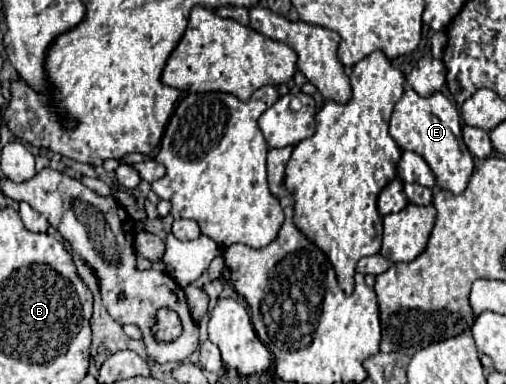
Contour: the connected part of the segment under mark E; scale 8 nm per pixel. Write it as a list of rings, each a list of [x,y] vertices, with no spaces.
[[[407,89],[401,101],[393,109],[393,115],[389,121],[389,135],[397,141],[401,149],[415,151],[427,161],[441,189],[447,189],[453,195],[459,195],[465,191],[475,163],[473,163],[473,155],[469,153],[461,137],[459,111],[443,93],[421,97],[413,89]]]

